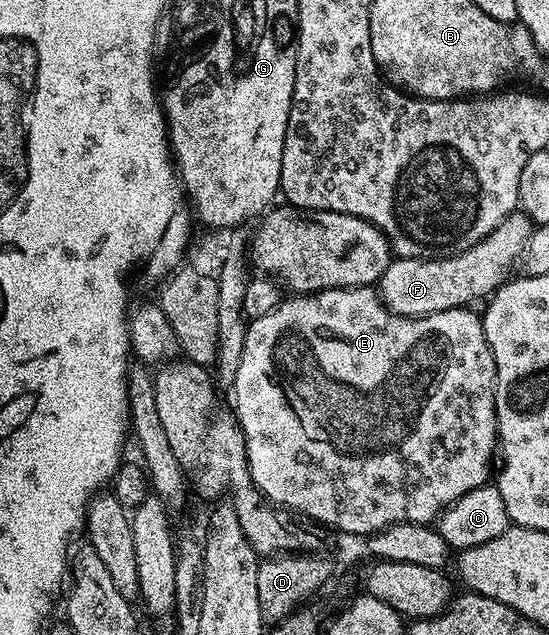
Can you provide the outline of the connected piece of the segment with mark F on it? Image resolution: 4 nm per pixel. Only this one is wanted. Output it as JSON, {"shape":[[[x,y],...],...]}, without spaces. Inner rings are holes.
{"shape":[[[516,210],[504,218],[497,230],[477,242],[477,246],[459,252],[456,256],[417,260],[392,259],[385,274],[381,274],[379,279],[379,296],[385,307],[396,316],[428,316],[441,310],[474,305],[474,300],[482,301],[490,297],[492,292],[507,283],[512,275],[511,267],[515,263],[518,265],[527,251],[532,231],[531,219],[524,216],[522,211]]]}

